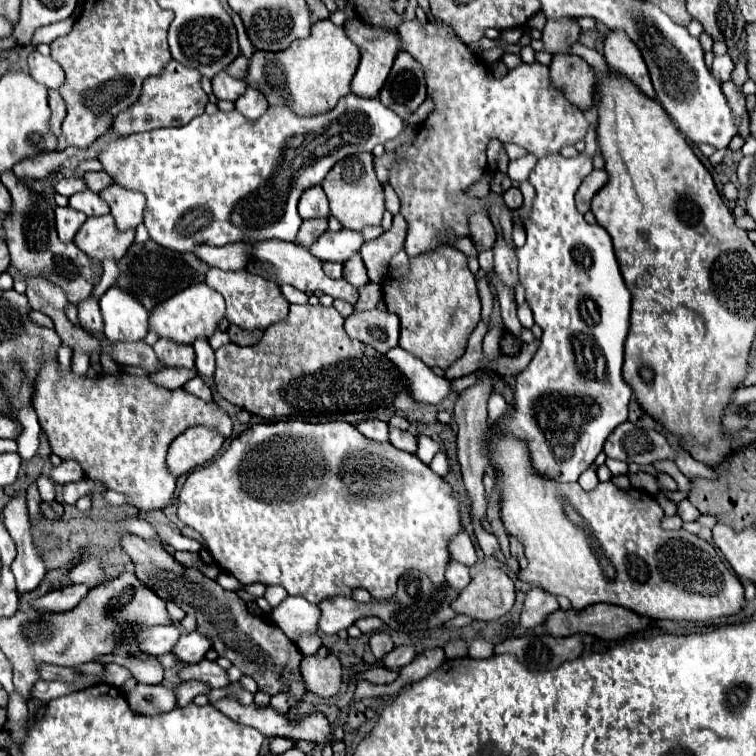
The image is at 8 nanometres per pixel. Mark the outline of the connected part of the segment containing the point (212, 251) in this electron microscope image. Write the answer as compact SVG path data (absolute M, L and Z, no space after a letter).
M231 243L223 247L199 245L193 249L193 253L209 267L217 267L223 271L237 271L237 269L243 269L247 263L247 245L243 243Z

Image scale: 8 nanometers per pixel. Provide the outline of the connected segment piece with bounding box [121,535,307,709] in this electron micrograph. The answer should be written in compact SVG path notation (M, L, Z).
M123 535L121 547L135 565L135 577L163 601L173 601L185 613L195 613L197 631L211 641L213 649L219 655L227 657L245 675L253 677L259 685L259 691L265 691L269 695L287 691L291 695L291 709L297 705L297 701L301 701L307 691L299 673L299 661L303 655L279 627L271 623L267 625L263 619L251 615L235 591L225 591L217 581L203 577L197 567L177 563L157 541L147 541L137 535Z

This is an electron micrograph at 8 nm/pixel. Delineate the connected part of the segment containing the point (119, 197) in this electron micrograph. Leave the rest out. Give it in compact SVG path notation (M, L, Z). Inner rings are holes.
M111 185L101 191L101 197L109 203L111 215L115 217L115 223L121 231L135 229L139 223L143 223L143 211L145 211L145 195L139 191L125 189L121 185Z

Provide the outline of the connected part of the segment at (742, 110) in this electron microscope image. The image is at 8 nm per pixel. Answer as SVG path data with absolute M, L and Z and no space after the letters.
M731 79L727 83L723 83L723 93L725 93L735 117L739 117L739 121L743 121L743 133L739 133L739 135L745 139L749 133L749 113L745 107L745 95L743 95L741 87L737 87Z

